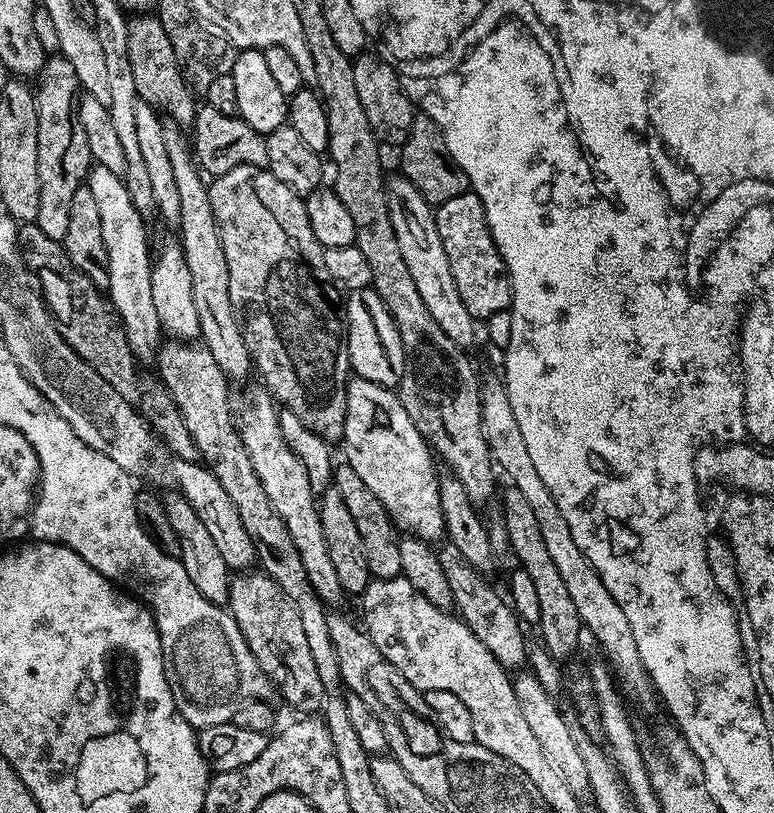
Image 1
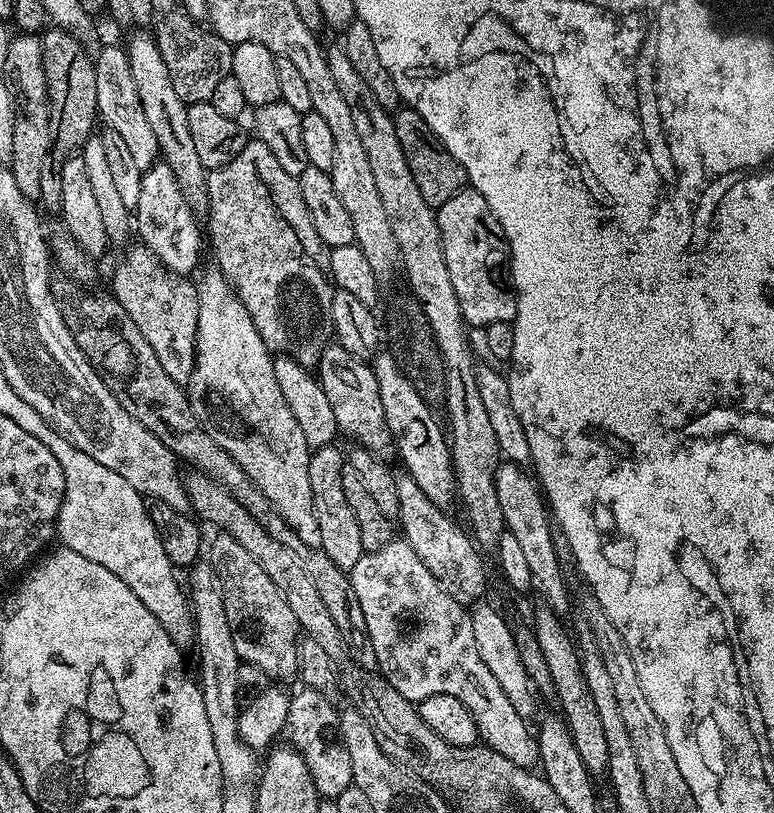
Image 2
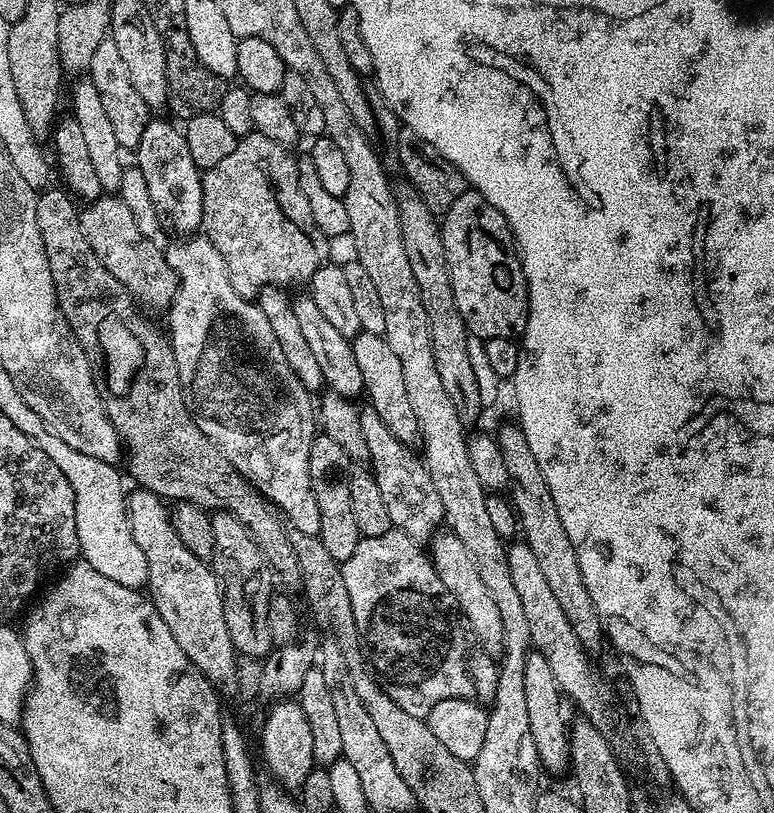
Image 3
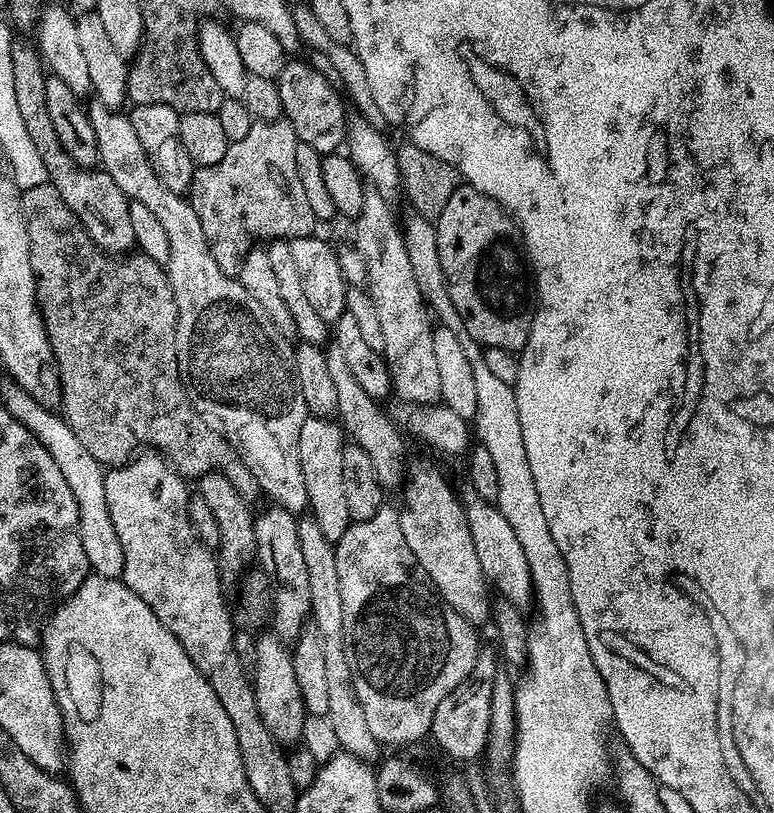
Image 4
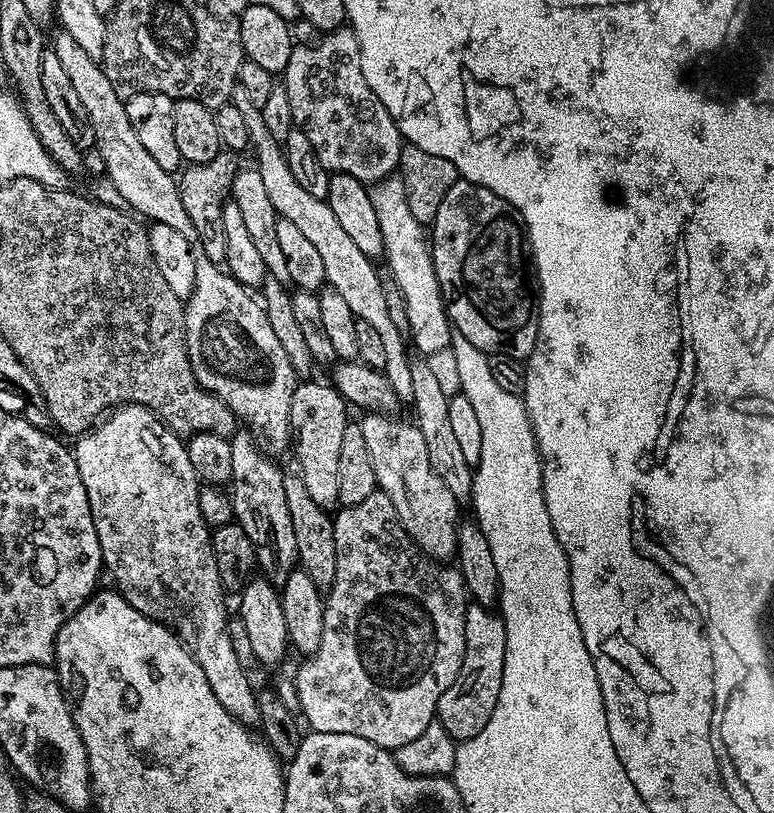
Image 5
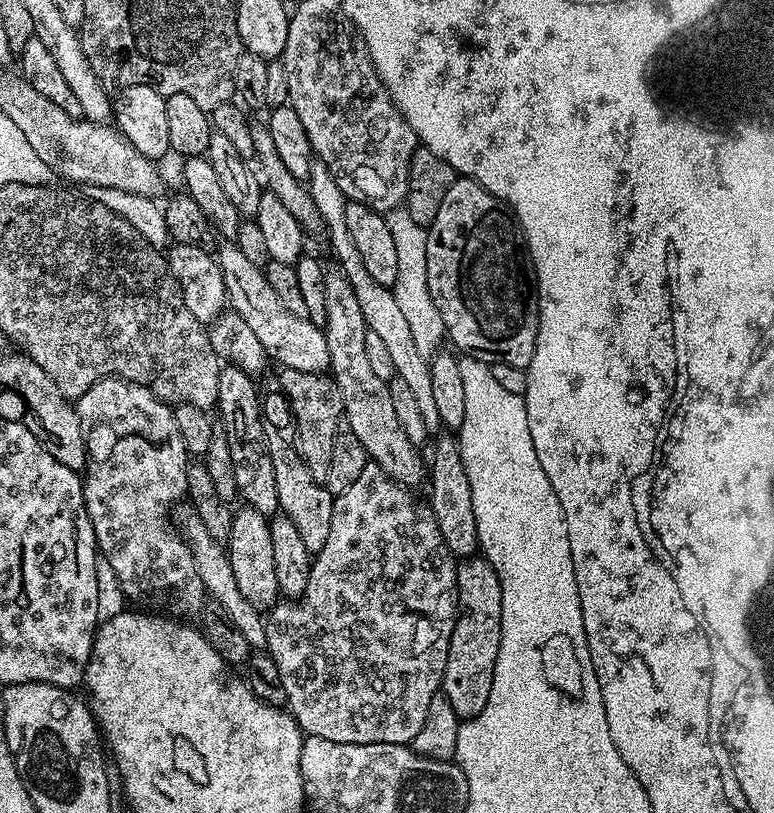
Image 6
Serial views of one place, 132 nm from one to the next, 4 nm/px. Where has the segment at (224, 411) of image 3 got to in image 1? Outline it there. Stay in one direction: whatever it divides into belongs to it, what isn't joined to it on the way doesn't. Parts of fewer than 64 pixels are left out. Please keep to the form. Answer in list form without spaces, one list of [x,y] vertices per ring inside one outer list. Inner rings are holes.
[[[259,391],[253,394],[252,401],[241,412],[239,409],[235,413],[236,429],[246,446],[246,454],[250,454],[250,462],[254,462],[254,474],[258,474],[262,490],[266,490],[266,498],[270,498],[270,506],[274,506],[278,518],[286,522],[286,530],[290,530],[290,538],[294,538],[294,547],[298,549],[316,596],[325,605],[340,604],[346,599],[346,593],[342,582],[338,582],[338,573],[334,571],[330,549],[326,546],[326,534],[322,534],[317,493],[310,490],[306,466],[298,462],[298,454],[294,454],[294,450],[290,450],[284,441],[277,405],[267,391]]]

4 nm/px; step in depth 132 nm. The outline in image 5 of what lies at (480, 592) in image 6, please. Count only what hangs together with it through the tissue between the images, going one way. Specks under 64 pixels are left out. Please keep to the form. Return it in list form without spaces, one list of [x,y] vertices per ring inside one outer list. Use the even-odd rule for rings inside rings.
[[[469,603],[464,615],[464,629],[466,630],[466,650],[462,658],[462,666],[458,670],[458,678],[438,698],[436,707],[436,719],[442,726],[446,726],[446,734],[450,734],[453,740],[459,742],[474,738],[486,722],[490,722],[490,714],[494,714],[494,706],[498,706],[498,690],[502,690],[502,670],[506,658],[506,626],[501,618],[492,608],[484,608],[480,604]]]

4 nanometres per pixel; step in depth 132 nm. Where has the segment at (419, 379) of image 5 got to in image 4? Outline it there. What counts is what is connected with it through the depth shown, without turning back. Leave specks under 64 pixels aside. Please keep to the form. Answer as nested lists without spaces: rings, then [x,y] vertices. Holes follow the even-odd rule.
[[[471,486],[465,487],[462,492],[462,503],[466,522],[470,526],[470,538],[474,538],[474,550],[478,554],[478,563],[482,565],[482,574],[493,589],[496,588],[503,599],[515,604],[524,610],[533,603],[534,589],[530,566],[526,562],[526,554],[522,554],[522,546],[514,535],[514,528],[500,513],[495,503],[486,498],[478,498],[478,494]]]

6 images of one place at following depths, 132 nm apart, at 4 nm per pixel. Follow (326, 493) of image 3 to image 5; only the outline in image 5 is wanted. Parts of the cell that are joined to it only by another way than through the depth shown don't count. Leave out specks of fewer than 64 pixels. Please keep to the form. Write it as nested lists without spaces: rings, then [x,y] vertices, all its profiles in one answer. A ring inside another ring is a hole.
[[[308,378],[297,383],[294,390],[294,398],[290,402],[291,435],[294,437],[296,460],[300,463],[298,474],[302,478],[302,482],[306,482],[306,490],[310,494],[310,499],[318,502],[318,506],[332,510],[340,504],[338,498],[338,449],[342,447],[342,433],[346,431],[346,426],[350,422],[350,416],[348,416],[350,408],[338,389],[331,383],[319,384],[318,381],[312,379]]]

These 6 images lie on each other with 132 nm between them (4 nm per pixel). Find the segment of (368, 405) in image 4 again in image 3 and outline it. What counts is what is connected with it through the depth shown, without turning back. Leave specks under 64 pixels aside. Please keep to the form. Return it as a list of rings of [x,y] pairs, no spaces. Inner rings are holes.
[[[364,406],[359,411],[363,437],[369,450],[367,463],[372,477],[378,482],[378,491],[390,514],[393,529],[405,532],[417,542],[427,541],[444,524],[442,498],[438,498],[438,490],[430,479],[428,468],[417,453],[416,456],[412,453],[409,445],[398,442],[398,438],[390,434],[390,429],[384,425],[382,418],[378,418],[374,409]]]

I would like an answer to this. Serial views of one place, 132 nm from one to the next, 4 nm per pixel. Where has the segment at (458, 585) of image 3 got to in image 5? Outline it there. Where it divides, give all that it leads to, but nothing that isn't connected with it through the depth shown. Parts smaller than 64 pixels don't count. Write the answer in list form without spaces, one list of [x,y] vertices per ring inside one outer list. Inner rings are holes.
[[[392,414],[365,416],[359,426],[366,451],[370,453],[370,463],[374,465],[377,489],[394,502],[400,524],[424,555],[437,562],[451,561],[456,554],[456,530],[462,517],[456,510],[458,502],[454,494],[450,494],[446,482],[434,474],[434,466],[430,466],[422,430],[418,430],[415,423],[395,420],[397,417]]]

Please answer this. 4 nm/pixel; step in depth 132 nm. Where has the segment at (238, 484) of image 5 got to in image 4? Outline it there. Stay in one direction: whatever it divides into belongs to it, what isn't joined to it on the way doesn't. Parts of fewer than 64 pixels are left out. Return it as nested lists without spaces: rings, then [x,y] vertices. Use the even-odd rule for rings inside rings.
[[[267,506],[254,516],[254,538],[256,539],[255,559],[259,567],[272,579],[271,631],[278,639],[295,642],[304,628],[306,617],[311,613],[310,581],[306,561],[302,558],[302,545],[298,542],[297,517],[285,508]]]

